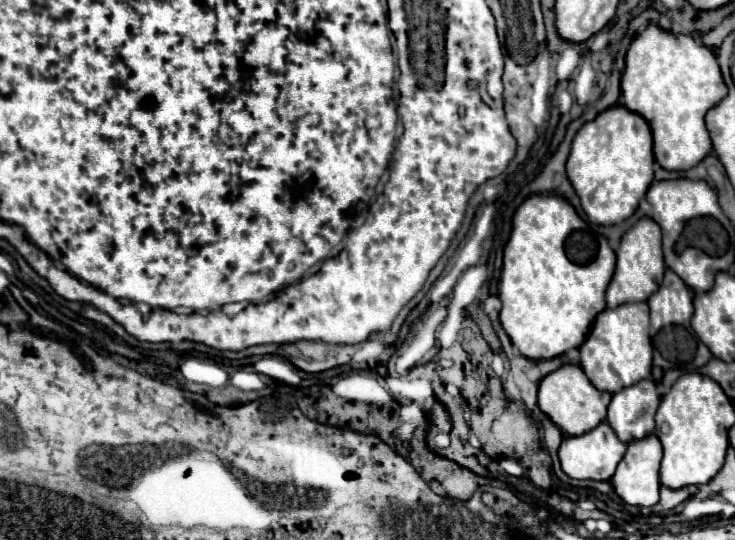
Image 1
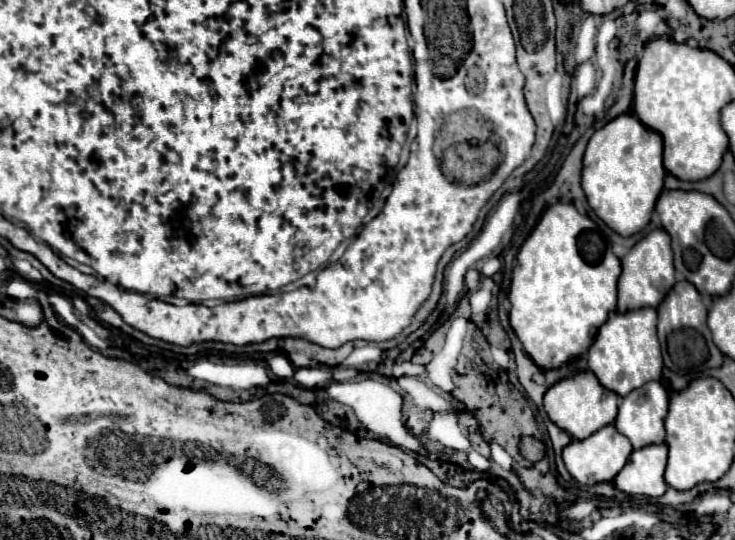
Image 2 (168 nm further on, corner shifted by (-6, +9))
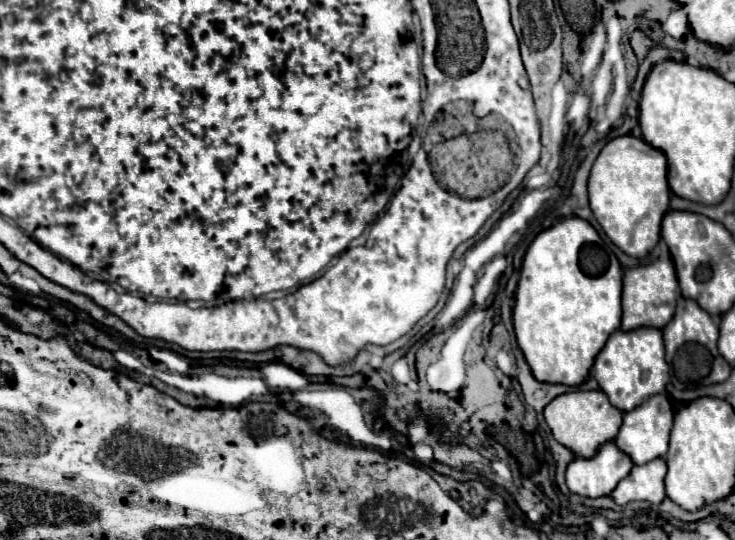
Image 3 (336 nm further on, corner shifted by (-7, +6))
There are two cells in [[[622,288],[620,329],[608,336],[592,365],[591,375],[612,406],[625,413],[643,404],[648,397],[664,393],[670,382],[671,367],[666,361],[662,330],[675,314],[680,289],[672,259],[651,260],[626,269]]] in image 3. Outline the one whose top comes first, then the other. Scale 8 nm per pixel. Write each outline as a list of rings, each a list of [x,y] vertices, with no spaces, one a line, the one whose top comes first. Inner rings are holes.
[[[657,259],[624,271],[622,287],[622,319],[620,329],[649,326],[663,330],[672,320],[680,298],[679,283],[672,259]]]
[[[640,326],[636,329],[616,329],[600,349],[591,375],[599,383],[599,389],[621,412],[630,412],[647,401],[648,397],[662,394],[671,379],[671,367],[666,361],[662,330]]]

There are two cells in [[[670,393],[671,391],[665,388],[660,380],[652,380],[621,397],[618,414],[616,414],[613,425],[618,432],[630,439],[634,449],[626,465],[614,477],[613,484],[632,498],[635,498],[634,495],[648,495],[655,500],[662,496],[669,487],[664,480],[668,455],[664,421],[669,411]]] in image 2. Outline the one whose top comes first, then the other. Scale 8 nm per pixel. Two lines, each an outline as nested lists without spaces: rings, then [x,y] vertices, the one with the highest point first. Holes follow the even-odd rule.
[[[652,380],[621,397],[618,414],[616,414],[613,425],[615,425],[615,429],[618,429],[618,432],[630,439],[634,449],[665,442],[664,421],[669,411],[670,393],[671,391],[665,388],[660,380]]]
[[[665,442],[633,449],[626,465],[614,477],[613,484],[632,498],[634,495],[648,495],[653,497],[652,500],[659,498],[669,487],[664,480],[667,455]]]

